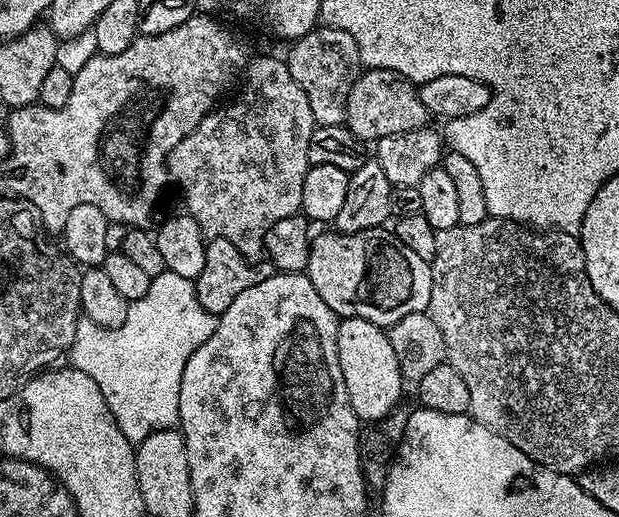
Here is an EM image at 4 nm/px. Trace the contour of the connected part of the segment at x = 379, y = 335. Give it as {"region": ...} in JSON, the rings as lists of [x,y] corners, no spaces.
{"region":[[[355,316],[345,317],[338,326],[338,357],[340,358],[340,374],[344,374],[344,386],[348,390],[348,398],[352,410],[357,414],[359,421],[375,422],[383,420],[392,409],[399,407],[402,396],[402,371],[396,362],[396,354],[392,350],[389,335],[372,322]]]}

